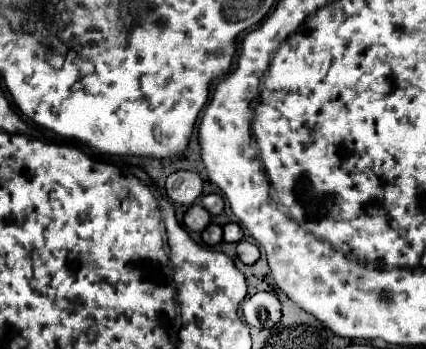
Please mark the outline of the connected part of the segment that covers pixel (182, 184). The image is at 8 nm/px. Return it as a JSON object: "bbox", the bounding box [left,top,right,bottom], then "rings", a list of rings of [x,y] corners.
{"bbox":[167,171,203,205],"rings":[[[175,171],[167,177],[167,195],[171,201],[179,205],[193,205],[193,201],[201,195],[203,181],[193,171]]]}

